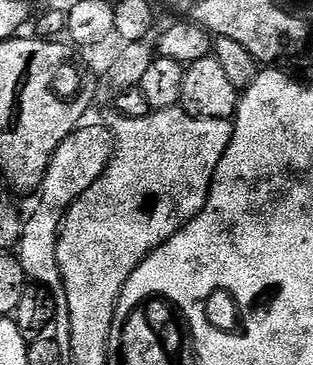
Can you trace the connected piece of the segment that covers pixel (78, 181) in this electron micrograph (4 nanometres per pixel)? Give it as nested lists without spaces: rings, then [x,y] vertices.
[[[87,124],[71,132],[62,142],[62,146],[58,146],[38,192],[40,201],[37,202],[32,217],[29,220],[27,217],[20,229],[18,259],[22,270],[31,283],[41,284],[53,294],[63,293],[64,290],[62,274],[58,270],[58,238],[64,216],[73,202],[86,194],[86,190],[90,190],[90,186],[98,182],[98,178],[102,178],[112,155],[116,153],[116,139],[112,137],[111,127]]]

